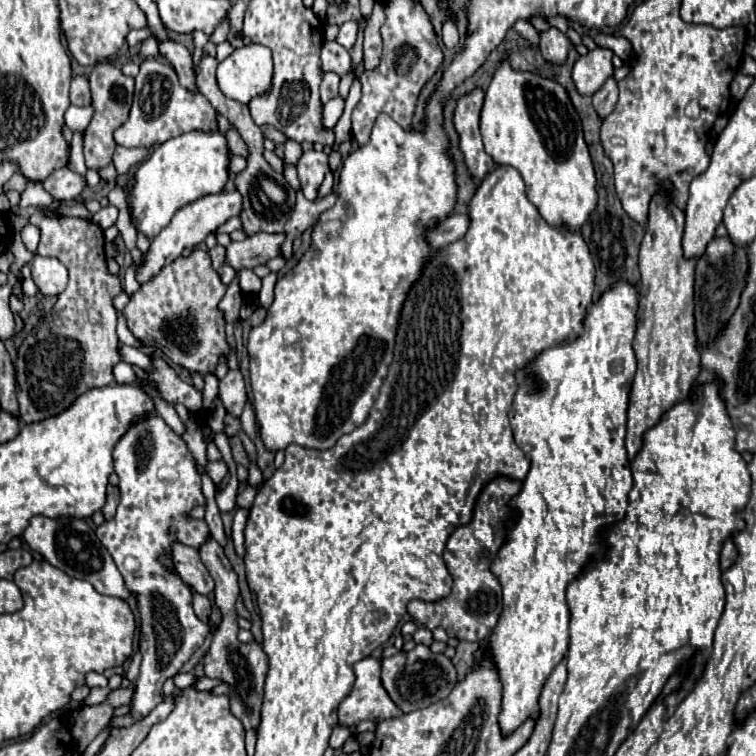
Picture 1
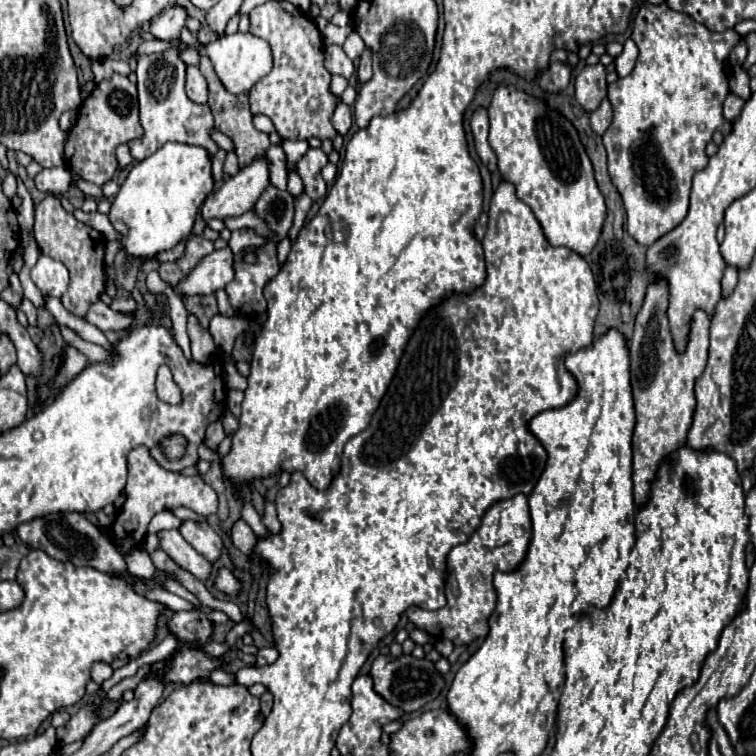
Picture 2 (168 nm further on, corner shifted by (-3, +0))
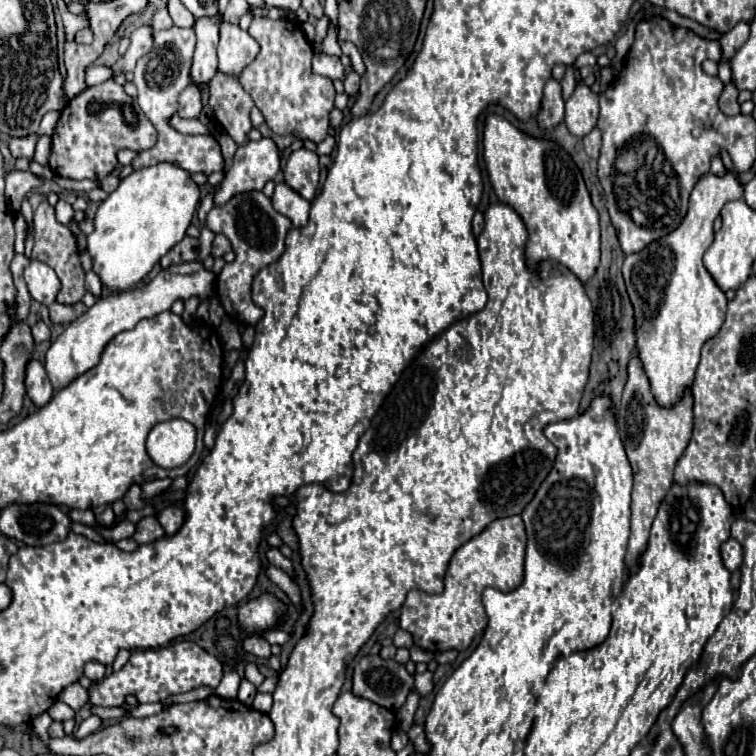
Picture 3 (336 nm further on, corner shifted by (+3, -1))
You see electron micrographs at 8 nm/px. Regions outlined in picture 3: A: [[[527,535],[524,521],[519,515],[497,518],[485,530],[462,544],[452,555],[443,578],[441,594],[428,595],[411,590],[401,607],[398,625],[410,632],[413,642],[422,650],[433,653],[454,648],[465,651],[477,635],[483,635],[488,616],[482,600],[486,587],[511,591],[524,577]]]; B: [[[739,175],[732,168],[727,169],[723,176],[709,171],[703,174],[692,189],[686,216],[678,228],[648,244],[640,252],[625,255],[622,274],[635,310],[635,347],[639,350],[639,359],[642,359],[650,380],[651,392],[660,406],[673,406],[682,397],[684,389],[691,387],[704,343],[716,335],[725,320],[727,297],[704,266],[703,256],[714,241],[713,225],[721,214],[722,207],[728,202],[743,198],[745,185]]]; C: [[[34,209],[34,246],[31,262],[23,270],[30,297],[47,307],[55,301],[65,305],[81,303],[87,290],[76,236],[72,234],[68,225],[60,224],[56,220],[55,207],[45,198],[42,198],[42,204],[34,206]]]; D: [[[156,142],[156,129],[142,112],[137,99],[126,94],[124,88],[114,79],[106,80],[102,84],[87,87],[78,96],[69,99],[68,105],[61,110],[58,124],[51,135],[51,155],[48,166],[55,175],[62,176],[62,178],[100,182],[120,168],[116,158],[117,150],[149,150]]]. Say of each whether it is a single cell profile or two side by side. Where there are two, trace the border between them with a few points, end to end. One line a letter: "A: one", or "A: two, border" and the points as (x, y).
A: one
B: one
C: two, border (31, 260), (43, 261), (53, 269), (60, 283), (56, 300)
D: one

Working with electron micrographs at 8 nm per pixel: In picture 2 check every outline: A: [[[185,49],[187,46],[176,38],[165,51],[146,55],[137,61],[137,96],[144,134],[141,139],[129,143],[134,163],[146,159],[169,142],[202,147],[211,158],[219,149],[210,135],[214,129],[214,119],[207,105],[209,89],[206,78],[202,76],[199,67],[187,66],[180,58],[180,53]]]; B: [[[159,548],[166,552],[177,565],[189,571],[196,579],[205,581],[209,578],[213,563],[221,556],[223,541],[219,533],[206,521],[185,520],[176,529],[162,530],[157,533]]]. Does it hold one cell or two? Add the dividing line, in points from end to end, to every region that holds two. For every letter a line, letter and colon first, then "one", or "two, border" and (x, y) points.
A: two, border (187, 66), (184, 82), (185, 94), (194, 102), (206, 104)
B: two, border (178, 531), (193, 548), (211, 562)

